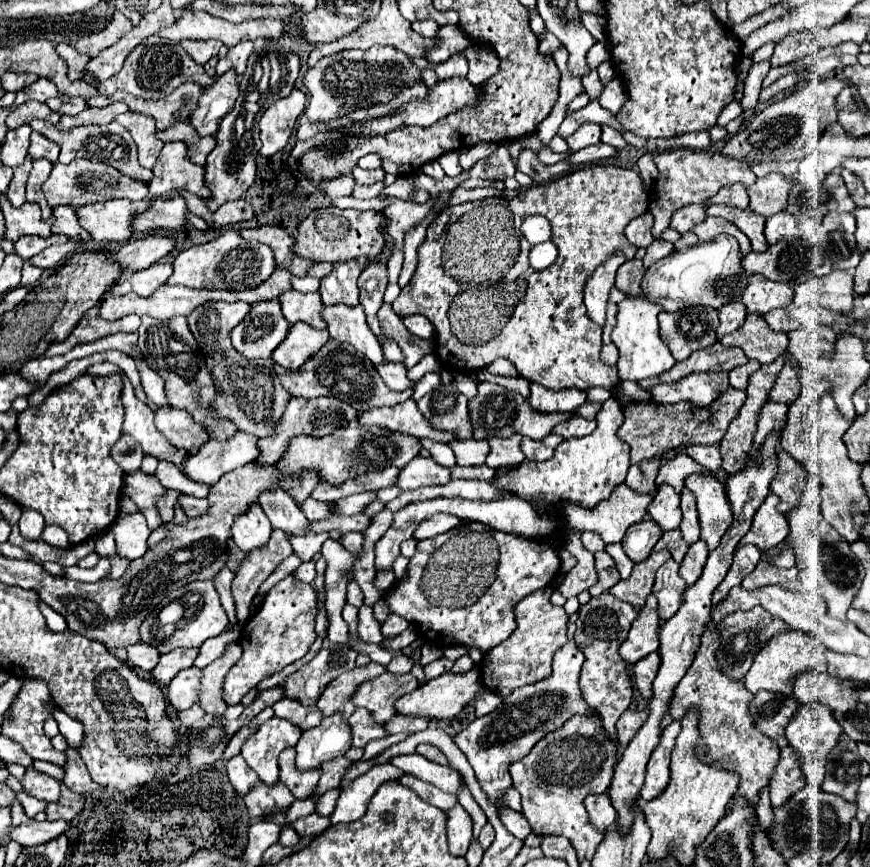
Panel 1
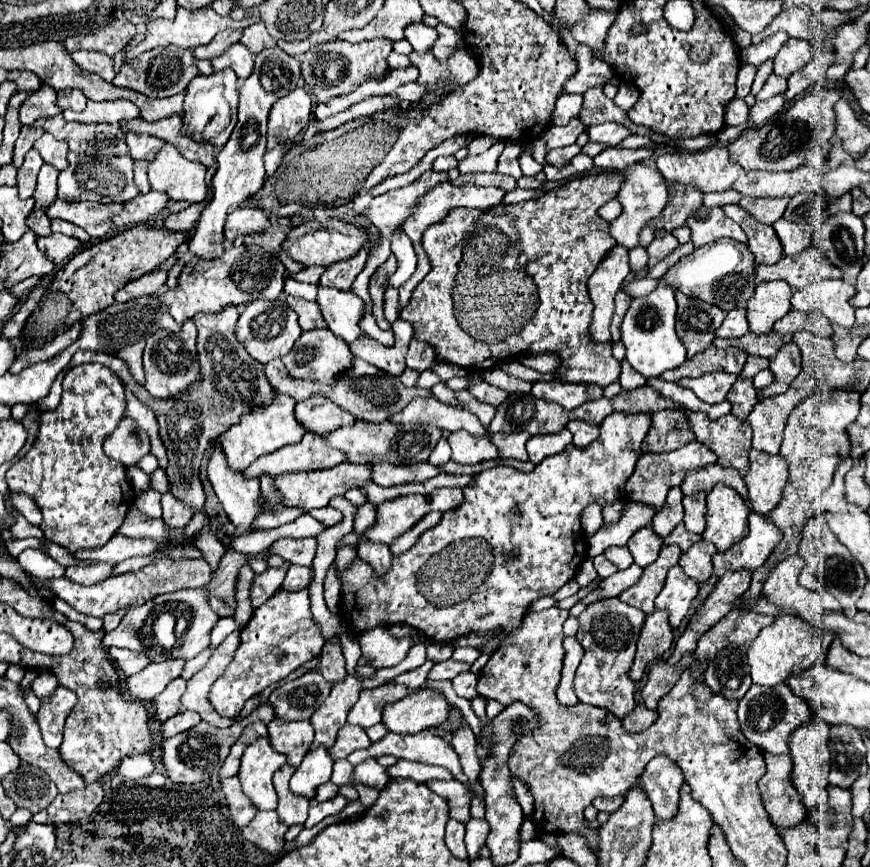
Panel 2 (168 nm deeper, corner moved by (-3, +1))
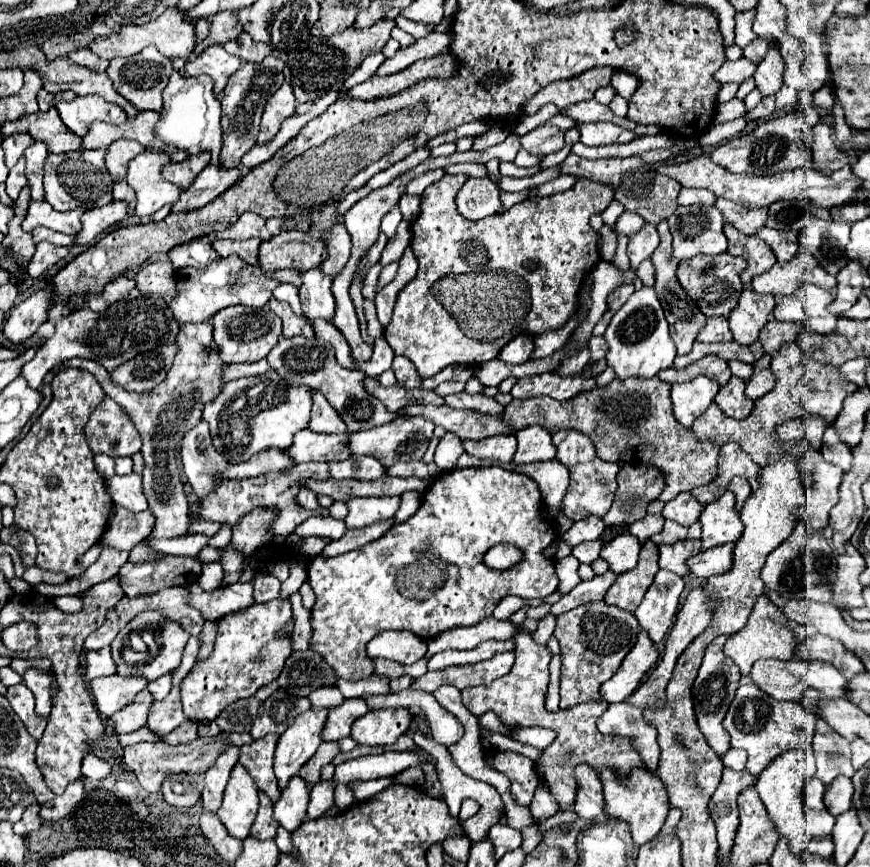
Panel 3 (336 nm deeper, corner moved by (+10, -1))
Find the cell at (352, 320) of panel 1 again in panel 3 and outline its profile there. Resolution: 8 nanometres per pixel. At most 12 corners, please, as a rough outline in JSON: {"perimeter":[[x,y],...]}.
{"perimeter":[[303,271],[299,299],[307,319],[331,321],[333,277]]}

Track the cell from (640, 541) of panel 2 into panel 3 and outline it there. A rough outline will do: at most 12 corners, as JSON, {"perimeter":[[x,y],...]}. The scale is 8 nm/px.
{"perimeter":[[617,535],[599,557],[621,575],[637,565],[639,541]]}

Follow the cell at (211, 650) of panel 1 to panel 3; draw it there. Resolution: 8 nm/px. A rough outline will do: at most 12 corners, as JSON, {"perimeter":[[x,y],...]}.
{"perimeter":[[163,675],[149,683],[155,701],[171,691],[171,675]]}

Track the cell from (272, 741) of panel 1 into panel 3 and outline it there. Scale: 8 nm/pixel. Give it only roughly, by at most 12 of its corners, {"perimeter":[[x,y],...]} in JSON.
{"perimeter":[[239,763],[217,815],[239,841],[259,807],[255,783]]}

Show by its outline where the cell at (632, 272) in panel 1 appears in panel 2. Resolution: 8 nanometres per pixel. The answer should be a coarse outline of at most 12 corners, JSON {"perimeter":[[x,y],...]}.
{"perimeter":[[644,247],[628,251],[630,273],[642,271],[648,263]]}

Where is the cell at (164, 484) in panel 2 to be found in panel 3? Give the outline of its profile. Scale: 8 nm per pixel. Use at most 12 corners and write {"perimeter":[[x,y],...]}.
{"perimeter":[[141,475],[105,481],[115,505],[147,509]]}

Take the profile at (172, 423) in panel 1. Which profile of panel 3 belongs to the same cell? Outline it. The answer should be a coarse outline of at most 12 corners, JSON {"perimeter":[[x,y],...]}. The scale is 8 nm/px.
{"perimeter":[[185,323],[167,379],[129,393],[89,371],[143,439],[153,539],[187,535],[179,441],[221,393],[211,323]]}

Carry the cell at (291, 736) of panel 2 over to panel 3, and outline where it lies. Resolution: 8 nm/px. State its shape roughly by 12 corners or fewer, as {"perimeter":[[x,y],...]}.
{"perimeter":[[277,735],[243,745],[247,767],[259,791],[273,803],[281,791],[273,775]]}

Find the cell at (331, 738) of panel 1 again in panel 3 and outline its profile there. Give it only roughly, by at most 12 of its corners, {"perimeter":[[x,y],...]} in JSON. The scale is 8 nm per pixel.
{"perimeter":[[293,777],[273,819],[289,833],[305,821],[307,783]]}

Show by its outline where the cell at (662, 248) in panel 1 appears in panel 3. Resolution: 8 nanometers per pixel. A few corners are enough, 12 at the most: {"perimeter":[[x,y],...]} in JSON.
{"perimeter":[[645,223],[629,237],[631,267],[649,259],[659,245],[655,225]]}

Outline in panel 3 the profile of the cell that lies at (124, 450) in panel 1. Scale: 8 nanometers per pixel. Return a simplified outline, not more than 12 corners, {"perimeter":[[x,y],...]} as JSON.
{"perimeter":[[109,397],[91,413],[93,453],[125,457],[141,449],[131,417]]}

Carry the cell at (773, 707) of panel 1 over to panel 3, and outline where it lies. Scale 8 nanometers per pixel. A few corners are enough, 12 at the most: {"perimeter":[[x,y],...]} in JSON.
{"perimeter":[[739,685],[723,725],[759,775],[783,751],[811,751],[815,717]]}

